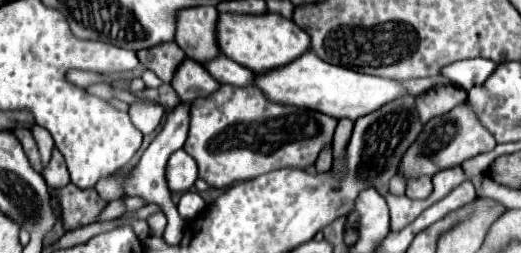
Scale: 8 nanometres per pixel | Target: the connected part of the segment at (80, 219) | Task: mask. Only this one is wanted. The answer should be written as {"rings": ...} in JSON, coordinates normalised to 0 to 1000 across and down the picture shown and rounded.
{"rings":[[[132,727],[129,743],[117,743],[113,759],[102,751],[98,767],[109,775],[117,798],[117,822],[121,822],[117,854],[121,854],[129,909],[144,909],[152,893],[182,877],[190,838],[202,822],[202,806],[190,791],[190,775],[179,743],[159,759],[152,743],[144,743],[140,727]]]}

